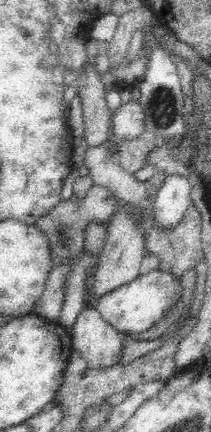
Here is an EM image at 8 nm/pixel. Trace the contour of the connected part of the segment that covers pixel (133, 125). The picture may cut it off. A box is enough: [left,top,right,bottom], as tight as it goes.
[111,104,144,143]

